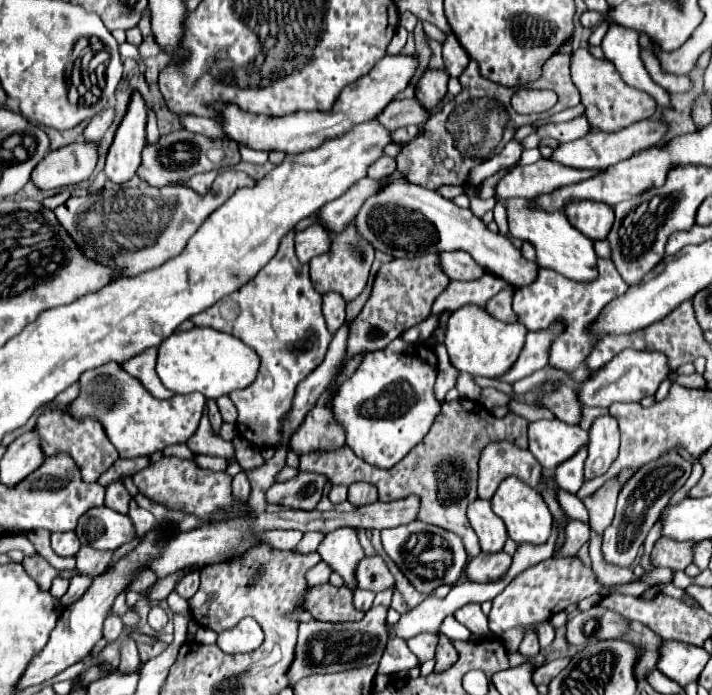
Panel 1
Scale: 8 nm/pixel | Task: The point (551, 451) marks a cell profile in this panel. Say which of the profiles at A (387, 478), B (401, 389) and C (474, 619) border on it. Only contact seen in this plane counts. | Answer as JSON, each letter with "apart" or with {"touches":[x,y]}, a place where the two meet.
{"A":{"touches":[527,436]},"B":"apart","C":"apart"}

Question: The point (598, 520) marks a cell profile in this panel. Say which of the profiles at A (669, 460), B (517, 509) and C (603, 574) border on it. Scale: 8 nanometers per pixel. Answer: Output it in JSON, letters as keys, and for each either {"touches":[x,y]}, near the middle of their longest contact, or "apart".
{"A":{"touches":[614,511]},"B":"apart","C":{"touches":[596,532]}}

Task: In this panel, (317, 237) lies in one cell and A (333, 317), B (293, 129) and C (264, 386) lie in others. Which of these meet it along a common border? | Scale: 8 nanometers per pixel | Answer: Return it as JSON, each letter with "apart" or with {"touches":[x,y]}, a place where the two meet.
{"A":"apart","B":"apart","C":{"touches":[295,252]}}

